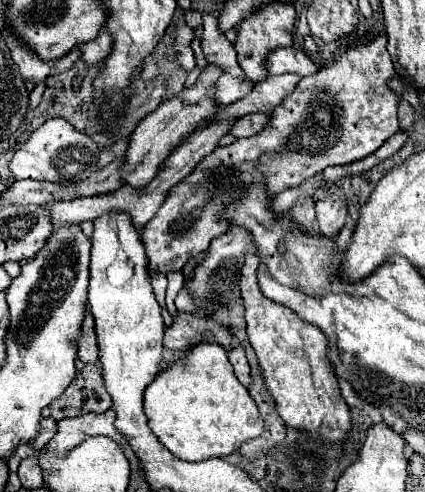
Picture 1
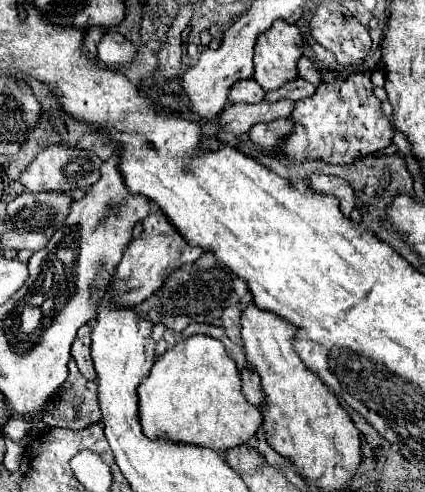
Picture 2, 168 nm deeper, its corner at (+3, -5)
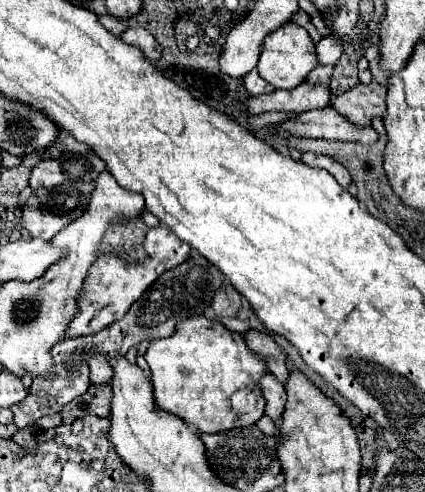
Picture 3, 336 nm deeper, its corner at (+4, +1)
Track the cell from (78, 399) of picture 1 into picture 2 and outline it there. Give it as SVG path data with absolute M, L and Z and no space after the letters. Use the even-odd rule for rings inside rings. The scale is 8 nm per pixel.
M74 360L68 364L70 376L60 386L60 392L56 392L44 406L42 410L42 420L46 426L60 426L60 428L70 428L70 430L82 430L94 422L100 422L100 406L98 406L98 386L96 382L86 380L80 370L76 368Z

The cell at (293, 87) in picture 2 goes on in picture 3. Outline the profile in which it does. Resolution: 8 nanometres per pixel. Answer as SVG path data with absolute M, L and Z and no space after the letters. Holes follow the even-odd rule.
M317 66L311 74L309 80L313 84L329 84L331 82L331 74L333 74L333 66Z

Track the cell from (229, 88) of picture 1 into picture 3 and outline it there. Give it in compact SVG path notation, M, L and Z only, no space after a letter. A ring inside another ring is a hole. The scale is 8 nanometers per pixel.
M249 72L245 78L243 78L243 84L245 84L245 88L247 88L247 92L251 94L251 96L259 96L259 94L271 94L275 88L267 82L265 84L265 80L257 74L257 72Z

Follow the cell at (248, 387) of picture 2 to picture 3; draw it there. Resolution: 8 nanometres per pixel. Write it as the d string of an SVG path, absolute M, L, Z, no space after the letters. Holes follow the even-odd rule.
M263 376L261 378L261 388L263 388L263 396L267 400L265 406L265 414L273 418L273 422L281 422L281 414L285 410L285 402L287 402L287 392L285 386L281 382L277 382L275 376Z

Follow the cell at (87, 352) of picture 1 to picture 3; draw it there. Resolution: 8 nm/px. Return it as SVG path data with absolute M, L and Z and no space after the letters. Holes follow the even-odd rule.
M95 356L89 362L91 384L107 384L111 380L111 364L103 356Z

